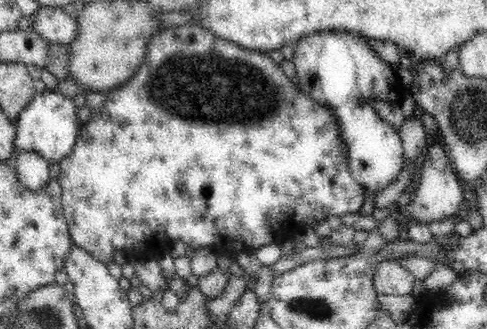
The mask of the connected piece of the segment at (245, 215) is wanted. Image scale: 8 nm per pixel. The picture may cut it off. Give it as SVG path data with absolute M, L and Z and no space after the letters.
M196 24L163 29L158 37L154 37L154 41L150 41L150 53L134 77L113 88L108 94L100 111L93 112L89 121L82 124L72 151L59 162L60 175L57 177L61 187L63 214L72 241L98 261L106 264L113 259L114 251L132 249L140 254L140 251L146 251L148 247L148 255L156 257L159 250L170 245L170 241L178 240L195 250L210 247L217 255L233 256L244 251L253 254L264 245L280 245L283 241L293 240L306 225L324 221L328 215L340 217L344 213L356 213L360 207L364 207L362 193L365 185L356 182L350 172L349 150L345 141L341 140L341 121L326 106L318 104L292 81L288 81L281 65L274 63L267 53L242 51L240 46L218 38L217 34Z

